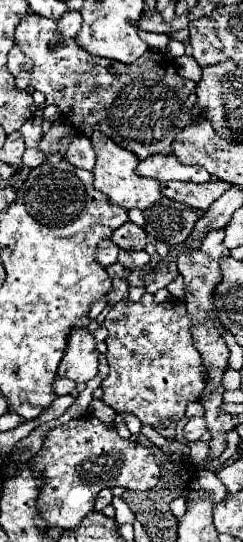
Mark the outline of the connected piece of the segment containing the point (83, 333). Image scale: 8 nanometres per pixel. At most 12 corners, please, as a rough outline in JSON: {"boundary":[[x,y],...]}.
{"boundary":[[73,329],[57,375],[85,383],[97,373],[95,339]]}

